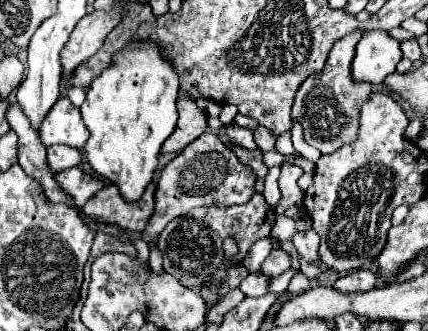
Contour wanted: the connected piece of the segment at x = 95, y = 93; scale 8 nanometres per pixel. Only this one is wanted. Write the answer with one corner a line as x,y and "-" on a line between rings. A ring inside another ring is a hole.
150,39
128,43
122,51
112,55
112,65
96,77
86,93
86,101
80,107
82,121
90,131
90,139
84,145
88,163
92,169
104,179
116,183
120,193
128,201
140,199
144,187
154,179
154,171
158,165
158,153
162,143
172,135
176,127
176,99
178,99
178,73
172,61
164,59
164,51
158,43

